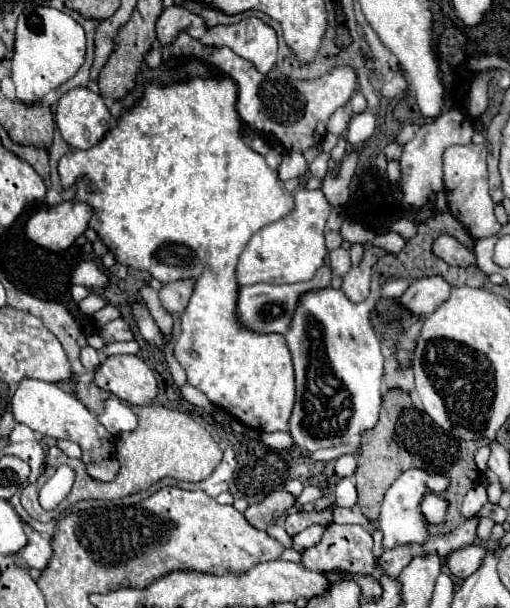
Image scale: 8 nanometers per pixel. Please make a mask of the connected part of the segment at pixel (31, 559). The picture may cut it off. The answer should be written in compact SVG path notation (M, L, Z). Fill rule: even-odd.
M28 531L28 543L26 547L22 547L22 551L16 553L18 557L22 557L30 567L34 569L44 569L48 565L48 559L52 555L50 549L50 541L44 539L40 533L36 531Z

